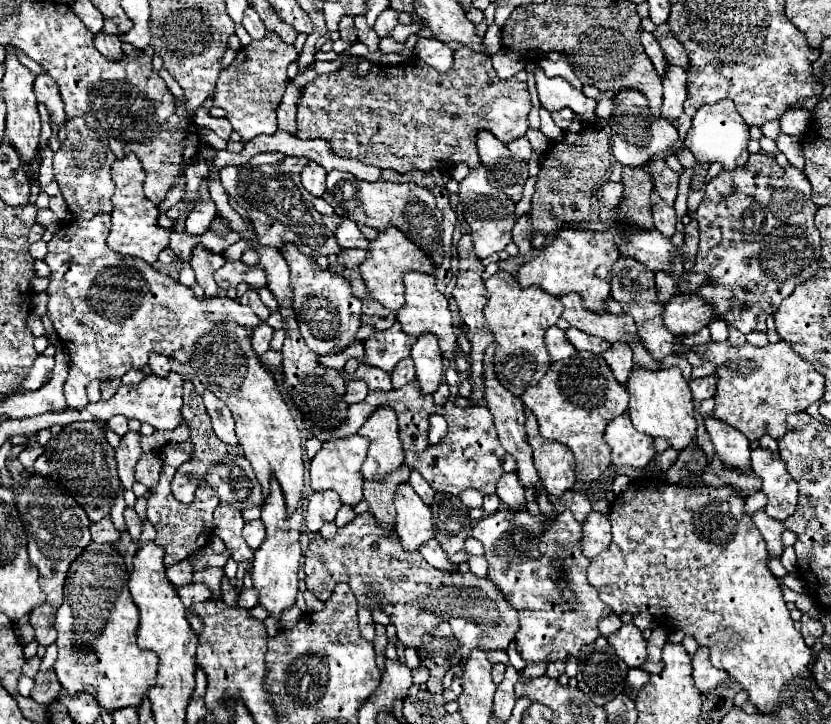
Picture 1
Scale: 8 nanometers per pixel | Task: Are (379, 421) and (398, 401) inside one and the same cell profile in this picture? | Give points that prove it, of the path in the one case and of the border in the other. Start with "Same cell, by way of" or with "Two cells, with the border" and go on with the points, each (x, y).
Two cells, with the border (358, 433), (364, 422), (378, 408), (390, 407), (396, 413), (398, 419), (399, 439), (404, 449), (405, 463)

